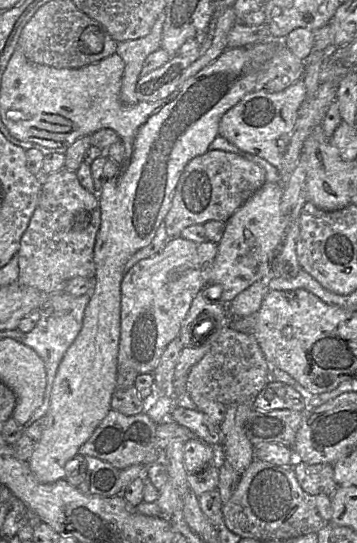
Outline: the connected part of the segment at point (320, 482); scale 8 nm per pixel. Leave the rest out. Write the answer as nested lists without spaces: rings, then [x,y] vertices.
[[[295,460],[293,470],[302,490],[310,495],[332,496],[338,487],[333,478],[333,465],[312,465]]]

